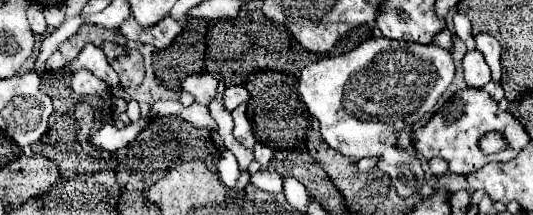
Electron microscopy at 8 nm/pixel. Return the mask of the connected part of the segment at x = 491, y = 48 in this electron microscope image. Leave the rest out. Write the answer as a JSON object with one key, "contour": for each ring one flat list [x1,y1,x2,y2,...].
{"contour":[[478,34,474,36,476,42,476,50,480,50,486,58,486,62,490,62,492,68,492,80,498,80,502,74,502,66,500,66,500,44,490,36,490,34]]}

